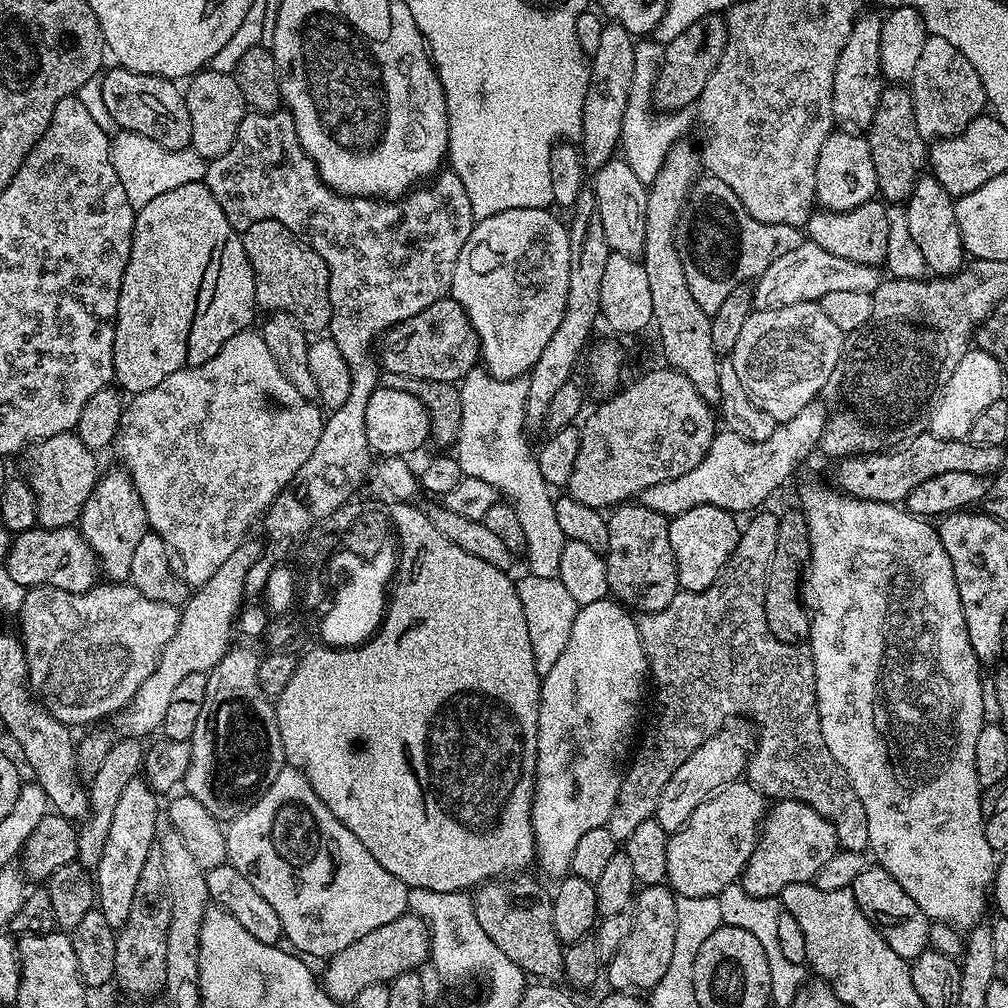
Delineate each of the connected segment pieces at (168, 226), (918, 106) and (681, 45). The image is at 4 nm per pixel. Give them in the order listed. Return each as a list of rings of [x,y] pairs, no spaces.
[[[198,180],[186,182],[186,186],[177,186],[175,190],[169,190],[167,194],[153,198],[152,201],[146,202],[146,206],[138,209],[132,231],[130,258],[126,262],[122,290],[118,294],[116,329],[114,330],[114,380],[125,393],[135,394],[154,390],[154,386],[166,382],[166,378],[170,378],[170,374],[178,374],[178,370],[189,367],[189,364],[194,368],[202,366],[202,362],[214,358],[214,354],[218,354],[218,350],[222,350],[222,346],[226,346],[226,342],[230,342],[230,338],[234,338],[234,334],[251,329],[253,327],[252,319],[256,315],[258,315],[258,309],[256,307],[254,274],[250,262],[246,258],[241,233],[237,232],[234,226],[230,226],[226,214],[222,214],[222,206],[218,206],[218,198],[214,198],[214,194],[210,194],[207,184]]]
[[[925,35],[922,54],[918,54],[918,66],[914,66],[910,91],[914,102],[914,122],[918,122],[918,130],[928,142],[956,136],[966,130],[966,126],[970,126],[970,122],[981,116],[986,108],[978,70],[974,70],[966,54],[946,42],[946,38]]]
[[[723,15],[704,16],[687,27],[678,38],[663,45],[663,61],[653,82],[652,99],[664,112],[679,111],[699,101],[706,78],[718,66],[728,41],[728,21]]]

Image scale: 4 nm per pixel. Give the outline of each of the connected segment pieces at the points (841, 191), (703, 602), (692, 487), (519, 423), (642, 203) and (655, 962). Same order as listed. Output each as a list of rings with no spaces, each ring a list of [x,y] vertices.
[[[833,130],[822,142],[822,150],[818,154],[818,170],[816,171],[816,204],[829,212],[845,212],[862,206],[867,200],[877,195],[876,175],[874,174],[874,158],[870,154],[867,135],[857,134],[852,130]]]
[[[768,510],[757,511],[751,517],[753,520],[748,525],[746,523],[743,525],[740,540],[736,543],[736,549],[732,551],[731,558],[726,562],[726,566],[720,571],[718,578],[710,587],[701,592],[677,591],[676,596],[670,602],[670,606],[666,606],[657,612],[645,612],[636,620],[638,634],[642,638],[642,646],[648,659],[650,680],[651,683],[652,680],[656,683],[656,713],[652,716],[652,725],[649,726],[648,733],[645,734],[644,741],[640,744],[640,749],[638,749],[638,744],[630,763],[623,769],[618,798],[614,802],[614,810],[610,810],[610,818],[606,826],[610,830],[610,834],[614,834],[614,838],[618,842],[628,840],[634,830],[634,826],[639,826],[648,818],[655,817],[656,799],[662,794],[662,786],[666,786],[666,782],[670,782],[670,774],[674,774],[674,770],[678,770],[678,766],[682,766],[682,762],[686,762],[686,758],[690,758],[690,754],[694,754],[696,746],[709,740],[714,733],[719,732],[733,718],[747,718],[758,729],[758,743],[751,753],[746,769],[747,783],[753,784],[763,796],[771,798],[773,801],[797,800],[814,810],[818,810],[818,814],[822,814],[822,818],[826,818],[830,822],[830,826],[834,826],[836,843],[843,851],[864,852],[868,848],[870,830],[866,830],[866,809],[862,807],[862,798],[858,798],[858,794],[854,794],[854,786],[850,786],[848,775],[841,770],[838,762],[834,762],[834,754],[830,754],[830,746],[826,746],[826,738],[822,738],[822,726],[820,725],[818,706],[816,705],[816,675],[814,674],[814,662],[812,661],[811,651],[800,644],[787,644],[778,638],[774,638],[774,634],[766,622],[764,587],[768,577],[770,558],[774,558],[774,545],[778,543],[778,522],[780,521],[780,516],[777,513],[764,511]]]
[[[813,402],[802,406],[794,418],[777,423],[774,434],[770,434],[766,442],[750,442],[746,438],[738,438],[738,434],[733,432],[717,431],[706,458],[702,458],[694,470],[686,470],[686,474],[678,478],[650,486],[640,493],[639,503],[669,518],[694,510],[694,506],[718,506],[733,514],[751,513],[767,505],[764,503],[791,478],[792,471],[812,451],[817,451],[827,421],[823,403]]]
[[[472,369],[459,381],[462,398],[461,429],[454,445],[454,455],[464,476],[477,478],[504,493],[518,514],[524,538],[524,555],[528,560],[527,573],[540,578],[558,578],[562,546],[568,539],[562,534],[551,489],[542,478],[537,457],[528,454],[528,444],[522,434],[527,425],[526,400],[529,398],[529,380],[523,375],[518,379],[496,381],[487,372],[478,374]]]
[[[624,158],[607,160],[602,167],[595,169],[590,180],[590,190],[596,195],[596,213],[602,218],[602,230],[612,252],[639,257],[646,242],[646,198],[648,189],[634,174]]]
[[[667,883],[649,884],[637,891],[631,909],[630,934],[606,964],[609,989],[635,993],[640,990],[636,988],[650,990],[658,982],[662,982],[662,974],[666,974],[666,966],[670,966],[670,957],[674,954],[674,934],[678,926],[676,898],[676,893]]]

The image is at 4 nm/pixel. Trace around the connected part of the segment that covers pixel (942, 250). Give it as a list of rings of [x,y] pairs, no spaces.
[[[922,174],[906,202],[906,222],[916,245],[922,249],[929,273],[952,276],[966,263],[962,234],[958,230],[954,197],[930,174]]]

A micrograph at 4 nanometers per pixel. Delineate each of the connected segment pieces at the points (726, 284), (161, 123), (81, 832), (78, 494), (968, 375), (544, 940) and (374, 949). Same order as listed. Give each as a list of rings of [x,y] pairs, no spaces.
[[[707,174],[701,175],[689,192],[684,215],[676,226],[676,249],[682,258],[682,270],[686,270],[690,294],[710,317],[726,302],[734,286],[759,280],[777,258],[805,242],[805,233],[799,228],[758,222],[726,182]]]
[[[109,67],[103,73],[100,84],[100,100],[108,116],[120,130],[131,130],[166,146],[170,150],[186,148],[192,142],[190,110],[186,110],[184,94],[179,83],[165,80],[163,76],[151,76],[131,72],[128,68]]]
[[[120,738],[112,743],[102,766],[98,766],[98,774],[87,785],[88,814],[79,821],[76,841],[78,842],[78,862],[89,870],[98,866],[98,858],[102,858],[102,850],[106,850],[106,834],[110,834],[110,822],[114,822],[114,810],[118,807],[118,798],[126,785],[141,775],[144,767],[145,745],[136,738]]]
[[[71,431],[54,434],[54,438],[38,441],[37,444],[31,445],[23,453],[22,459],[24,459],[23,479],[28,481],[29,486],[31,486],[36,495],[37,525],[42,528],[73,527],[79,521],[82,514],[82,506],[86,502],[86,498],[90,498],[98,479],[98,471],[96,472],[97,453],[90,451],[82,442],[82,438],[78,438],[75,431]]]
[[[973,347],[958,362],[954,374],[950,374],[950,382],[940,391],[935,404],[932,405],[931,413],[928,417],[928,428],[938,438],[947,440],[963,440],[970,434],[970,426],[986,410],[986,406],[991,406],[993,402],[998,402],[1004,395],[1004,376],[1006,370],[990,354]]]
[[[516,874],[511,878],[501,879],[499,882],[481,884],[471,893],[472,905],[474,906],[474,918],[482,930],[490,937],[490,942],[510,958],[529,977],[540,982],[556,982],[564,974],[564,950],[558,934],[554,934],[554,910],[552,909],[552,898],[549,889],[544,889],[534,877],[529,874]]]
[[[405,914],[394,918],[394,922],[386,922],[386,926],[378,926],[378,930],[370,930],[370,934],[358,938],[358,942],[346,946],[346,950],[330,957],[325,963],[328,965],[324,968],[324,976],[322,972],[322,983],[324,989],[330,994],[330,998],[334,998],[341,1006],[348,1006],[355,1001],[358,994],[362,994],[362,990],[366,990],[366,986],[388,984],[394,978],[398,978],[398,974],[423,969],[423,964],[429,963],[431,950],[432,937],[422,917],[415,914]]]

